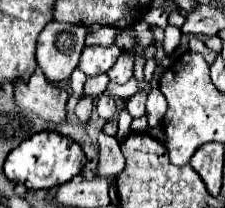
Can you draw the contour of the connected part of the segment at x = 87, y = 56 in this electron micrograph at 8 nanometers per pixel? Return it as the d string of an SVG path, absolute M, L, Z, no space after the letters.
M112 44L108 48L104 48L104 46L86 46L82 56L80 56L78 68L86 76L96 76L96 74L102 74L108 68L112 68L120 54L122 54L122 50L116 44Z

